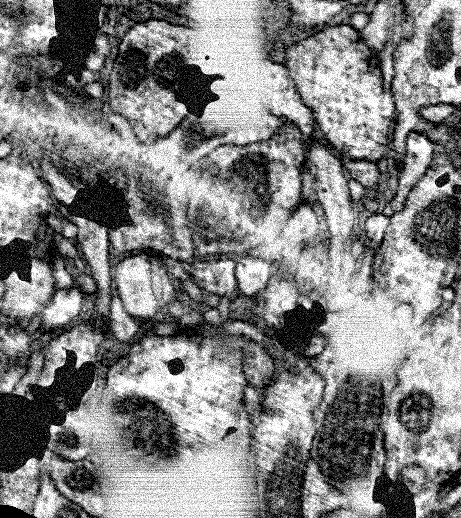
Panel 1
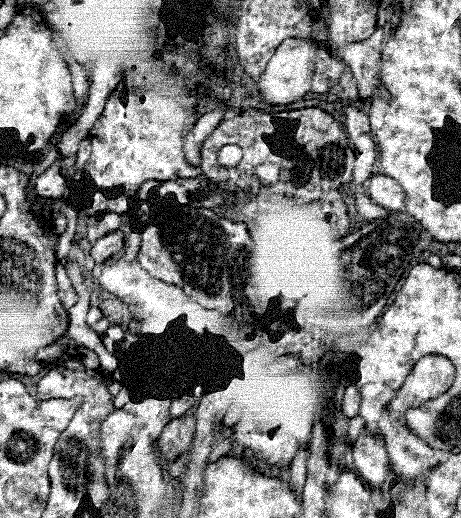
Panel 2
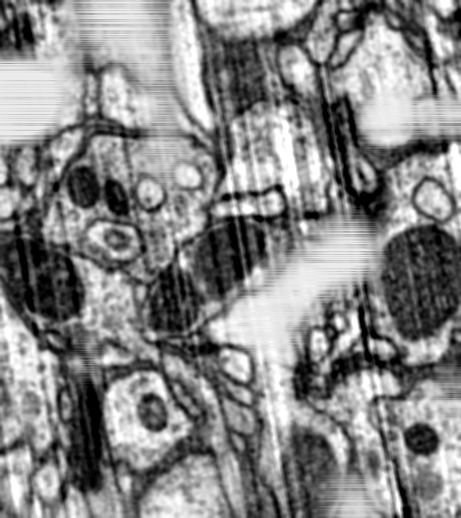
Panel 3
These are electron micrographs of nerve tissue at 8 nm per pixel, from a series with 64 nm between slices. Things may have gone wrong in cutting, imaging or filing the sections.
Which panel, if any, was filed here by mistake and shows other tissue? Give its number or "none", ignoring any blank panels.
none

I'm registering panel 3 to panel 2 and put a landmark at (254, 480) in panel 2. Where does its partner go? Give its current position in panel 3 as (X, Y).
(169, 472)

